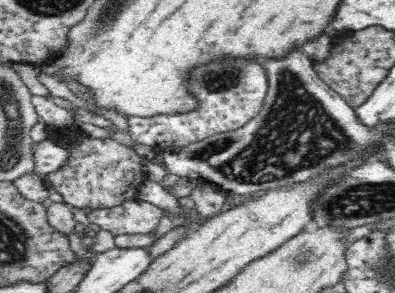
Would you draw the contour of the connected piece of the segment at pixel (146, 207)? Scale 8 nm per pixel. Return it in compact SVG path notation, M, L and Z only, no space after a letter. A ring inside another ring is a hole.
M126 200L113 208L91 210L87 217L93 228L120 234L147 234L156 232L156 226L165 211L144 200Z

